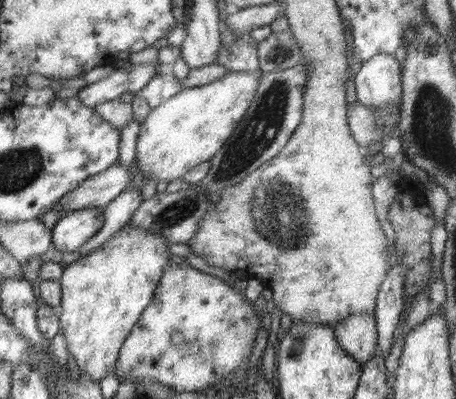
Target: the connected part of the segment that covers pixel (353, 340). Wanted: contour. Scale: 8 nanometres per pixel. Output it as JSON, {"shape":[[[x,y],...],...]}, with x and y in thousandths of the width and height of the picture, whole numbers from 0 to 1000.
{"shape":[[[774,787],[728,817],[741,860],[792,912],[807,910],[829,875],[822,787]]]}

